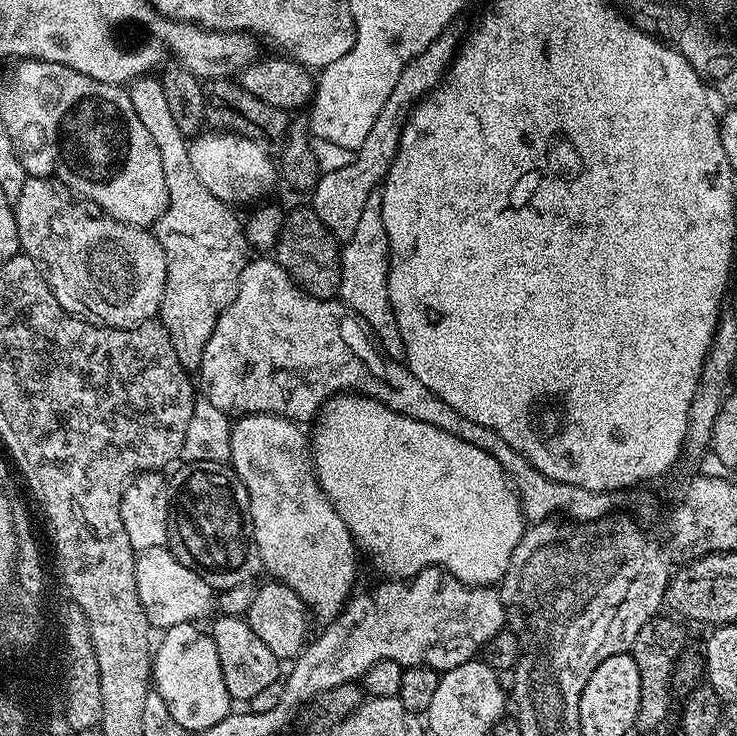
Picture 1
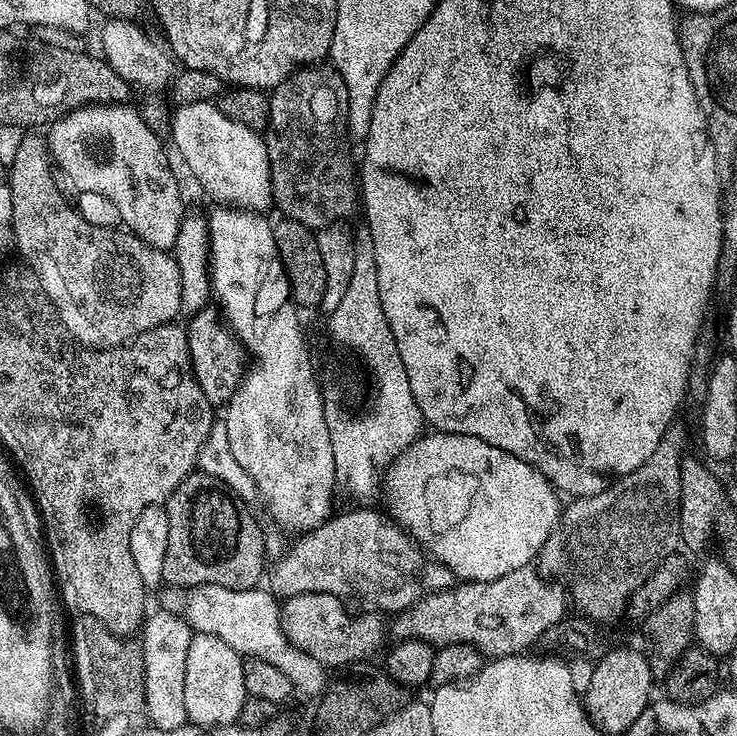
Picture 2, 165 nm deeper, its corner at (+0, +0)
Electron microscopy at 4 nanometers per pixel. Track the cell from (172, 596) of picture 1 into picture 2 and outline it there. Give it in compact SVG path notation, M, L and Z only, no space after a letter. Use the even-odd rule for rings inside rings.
M203 584L187 591L172 588L165 594L162 604L169 612L180 616L192 628L193 633L214 634L241 656L270 662L270 666L278 666L278 670L282 670L282 674L290 678L297 693L305 692L313 698L323 693L326 687L324 665L318 662L318 658L312 658L310 654L306 654L290 642L280 621L281 601L263 587L230 590L226 586Z

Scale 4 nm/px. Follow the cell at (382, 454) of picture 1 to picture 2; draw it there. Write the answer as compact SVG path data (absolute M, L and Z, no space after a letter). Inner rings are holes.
M435 430L421 435L392 462L384 474L382 496L388 499L387 515L464 582L490 582L510 570L529 567L556 529L562 511L557 489L522 458L498 450L482 438Z

